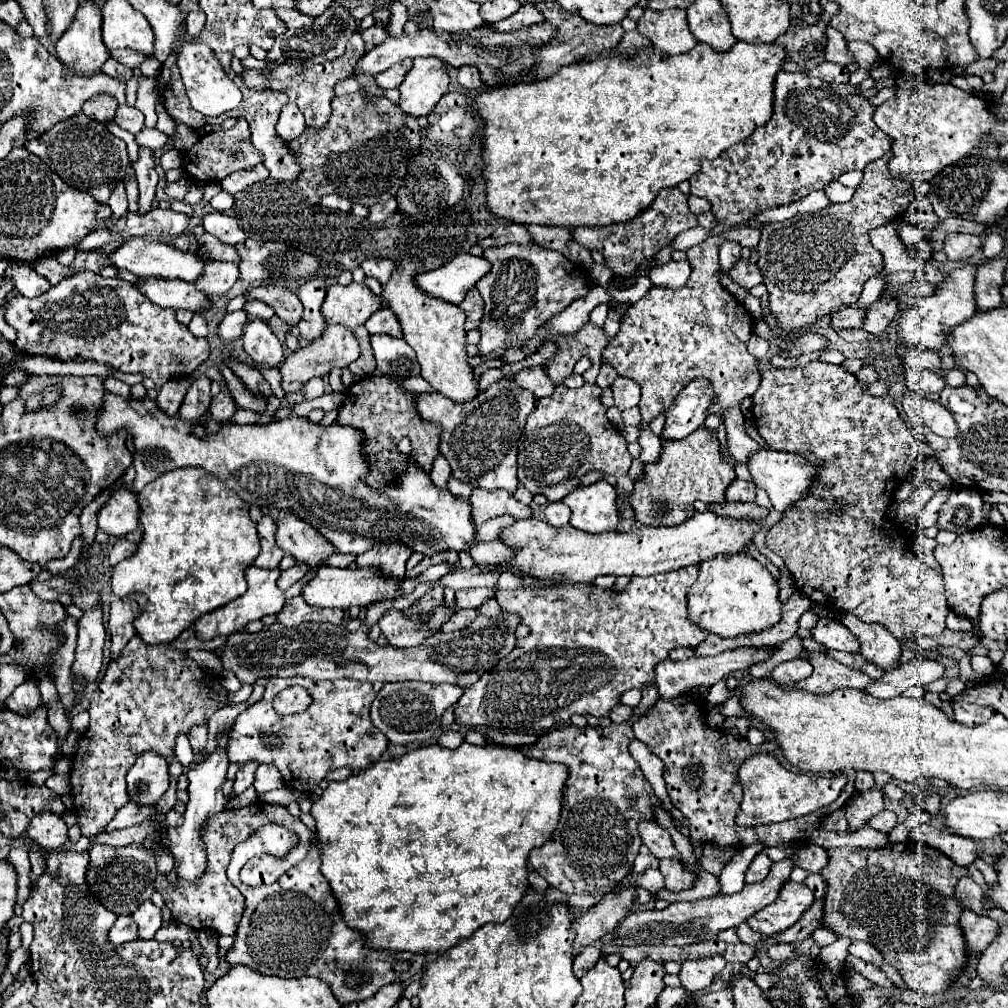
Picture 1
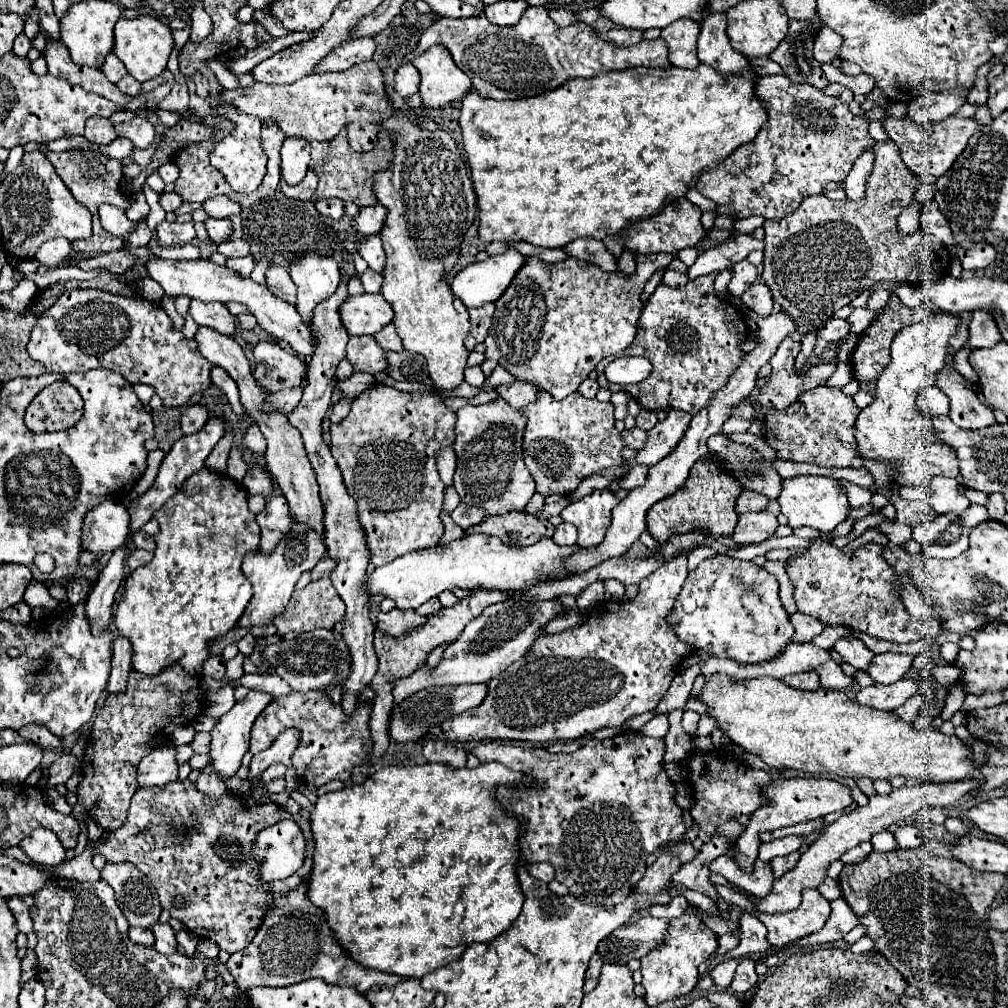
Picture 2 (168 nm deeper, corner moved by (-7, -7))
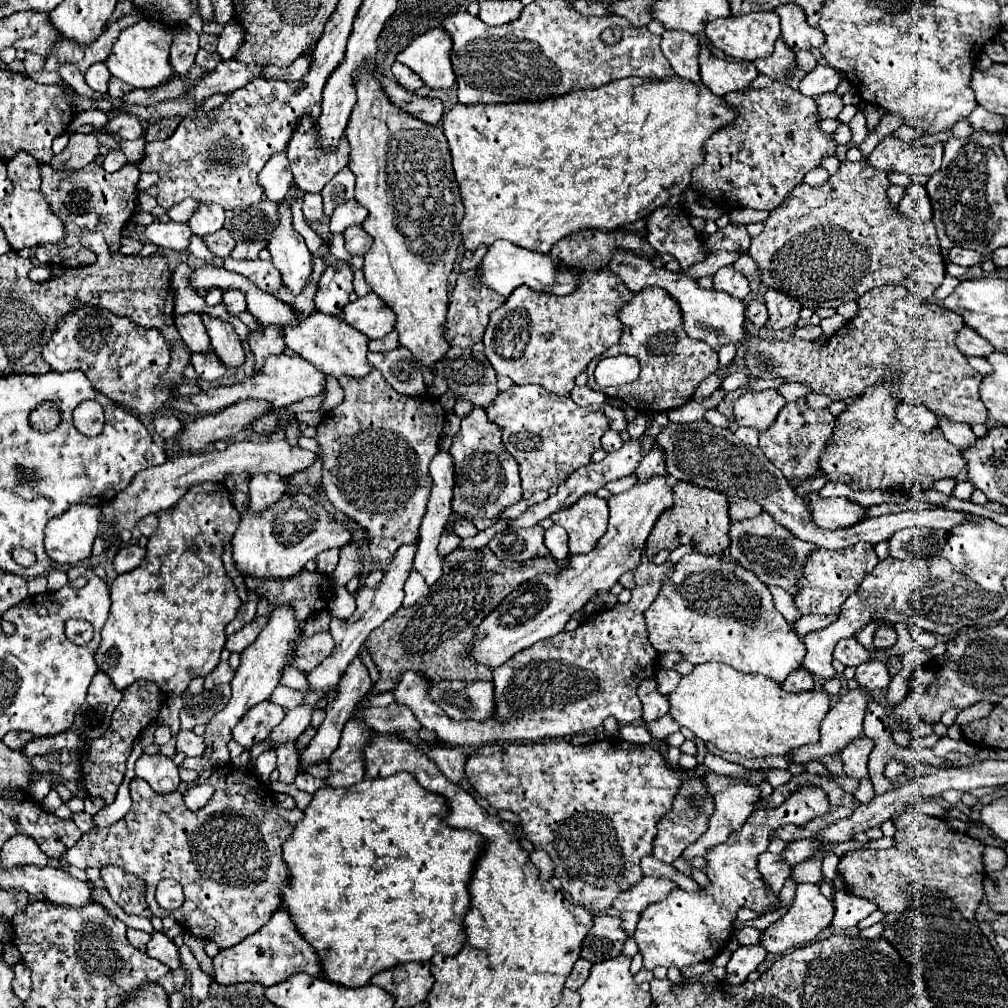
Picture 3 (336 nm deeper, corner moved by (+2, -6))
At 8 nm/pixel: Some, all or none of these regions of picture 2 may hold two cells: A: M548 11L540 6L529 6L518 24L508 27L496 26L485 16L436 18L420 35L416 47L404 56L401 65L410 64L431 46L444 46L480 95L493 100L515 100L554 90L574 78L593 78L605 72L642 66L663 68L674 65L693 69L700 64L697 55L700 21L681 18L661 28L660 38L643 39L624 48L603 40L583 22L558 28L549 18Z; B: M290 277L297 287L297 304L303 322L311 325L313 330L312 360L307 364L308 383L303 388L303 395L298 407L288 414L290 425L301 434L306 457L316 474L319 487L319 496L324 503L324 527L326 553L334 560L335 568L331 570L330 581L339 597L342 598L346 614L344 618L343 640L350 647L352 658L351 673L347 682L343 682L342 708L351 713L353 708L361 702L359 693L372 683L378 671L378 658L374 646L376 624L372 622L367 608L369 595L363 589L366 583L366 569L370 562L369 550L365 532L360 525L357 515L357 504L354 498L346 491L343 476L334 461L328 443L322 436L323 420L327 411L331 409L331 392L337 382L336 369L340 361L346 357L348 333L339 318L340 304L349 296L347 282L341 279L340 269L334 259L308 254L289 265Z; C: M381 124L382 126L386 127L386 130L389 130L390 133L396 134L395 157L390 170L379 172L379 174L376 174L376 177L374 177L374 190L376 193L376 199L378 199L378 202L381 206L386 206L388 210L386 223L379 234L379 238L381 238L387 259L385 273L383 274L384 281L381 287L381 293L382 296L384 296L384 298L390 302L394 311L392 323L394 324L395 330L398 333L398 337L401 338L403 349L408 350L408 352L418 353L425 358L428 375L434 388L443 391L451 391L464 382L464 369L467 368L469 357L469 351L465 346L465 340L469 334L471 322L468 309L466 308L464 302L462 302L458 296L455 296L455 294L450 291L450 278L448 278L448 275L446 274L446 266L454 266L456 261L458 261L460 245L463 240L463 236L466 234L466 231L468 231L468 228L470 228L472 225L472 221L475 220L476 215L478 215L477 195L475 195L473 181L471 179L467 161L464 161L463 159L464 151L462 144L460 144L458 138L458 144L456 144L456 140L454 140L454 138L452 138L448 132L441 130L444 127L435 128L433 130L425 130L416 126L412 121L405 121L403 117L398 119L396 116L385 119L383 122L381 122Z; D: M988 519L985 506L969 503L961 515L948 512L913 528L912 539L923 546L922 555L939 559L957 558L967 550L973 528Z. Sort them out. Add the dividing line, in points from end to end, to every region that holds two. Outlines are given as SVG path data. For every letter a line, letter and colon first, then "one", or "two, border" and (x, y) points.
A: two, border (661, 36), (667, 46), (668, 61), (671, 64)
B: two, border (342, 280), (337, 288), (313, 310), (311, 324)
C: one
D: one

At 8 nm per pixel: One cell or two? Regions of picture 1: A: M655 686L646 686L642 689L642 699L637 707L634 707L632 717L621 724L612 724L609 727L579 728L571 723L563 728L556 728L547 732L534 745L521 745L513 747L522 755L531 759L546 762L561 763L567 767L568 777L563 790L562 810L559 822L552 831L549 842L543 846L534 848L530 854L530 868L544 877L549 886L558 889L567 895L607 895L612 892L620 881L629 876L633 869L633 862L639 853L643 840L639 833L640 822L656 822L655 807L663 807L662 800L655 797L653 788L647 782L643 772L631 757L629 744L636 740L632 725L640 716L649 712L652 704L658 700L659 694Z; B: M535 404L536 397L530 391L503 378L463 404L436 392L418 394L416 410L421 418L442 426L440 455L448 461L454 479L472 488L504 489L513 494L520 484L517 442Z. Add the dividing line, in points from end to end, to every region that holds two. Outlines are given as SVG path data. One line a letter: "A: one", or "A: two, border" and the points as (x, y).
A: one
B: one

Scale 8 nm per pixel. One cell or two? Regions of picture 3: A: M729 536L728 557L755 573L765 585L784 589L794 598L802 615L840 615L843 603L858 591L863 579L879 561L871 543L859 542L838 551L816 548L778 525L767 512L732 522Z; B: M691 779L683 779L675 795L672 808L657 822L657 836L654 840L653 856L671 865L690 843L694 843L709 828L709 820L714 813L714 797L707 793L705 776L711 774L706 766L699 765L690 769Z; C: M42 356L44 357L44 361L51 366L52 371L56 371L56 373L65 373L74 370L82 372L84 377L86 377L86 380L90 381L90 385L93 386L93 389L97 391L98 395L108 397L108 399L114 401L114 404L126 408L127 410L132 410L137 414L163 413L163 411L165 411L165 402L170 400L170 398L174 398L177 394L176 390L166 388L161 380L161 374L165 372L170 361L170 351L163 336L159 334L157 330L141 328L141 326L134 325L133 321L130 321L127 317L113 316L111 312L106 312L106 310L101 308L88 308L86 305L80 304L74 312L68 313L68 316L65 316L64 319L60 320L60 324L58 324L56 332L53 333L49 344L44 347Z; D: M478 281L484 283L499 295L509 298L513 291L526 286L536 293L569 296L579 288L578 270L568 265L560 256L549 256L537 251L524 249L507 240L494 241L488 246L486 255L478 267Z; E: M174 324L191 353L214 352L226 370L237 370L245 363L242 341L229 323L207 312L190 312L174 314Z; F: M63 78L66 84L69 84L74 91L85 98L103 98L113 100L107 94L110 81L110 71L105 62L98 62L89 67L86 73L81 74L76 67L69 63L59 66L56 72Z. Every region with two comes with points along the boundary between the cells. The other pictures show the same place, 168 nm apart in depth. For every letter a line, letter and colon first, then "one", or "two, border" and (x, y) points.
A: two, border (816, 548), (808, 555), (804, 562), (795, 597)
B: one
C: one
D: one
E: two, border (200, 313), (202, 324), (213, 351)
F: two, border (84, 74), (83, 78), (86, 84), (94, 91), (106, 94)

